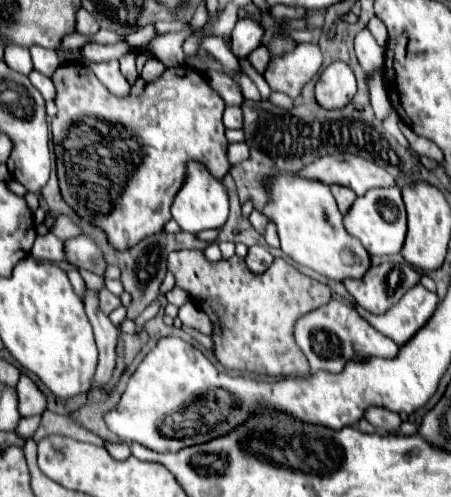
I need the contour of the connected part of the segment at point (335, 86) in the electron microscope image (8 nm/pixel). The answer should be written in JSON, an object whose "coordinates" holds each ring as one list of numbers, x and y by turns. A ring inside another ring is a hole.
{"coordinates":[[334,62,320,74,316,82,316,102,322,108,344,108,356,94,356,78,348,64]]}

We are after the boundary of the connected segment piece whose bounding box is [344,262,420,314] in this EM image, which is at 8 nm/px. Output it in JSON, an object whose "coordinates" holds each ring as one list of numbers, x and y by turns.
{"coordinates":[[384,262,380,266,372,266,360,282,346,280,344,286,358,306,372,314,384,314,418,282,420,274,408,264,392,268,388,262]]}

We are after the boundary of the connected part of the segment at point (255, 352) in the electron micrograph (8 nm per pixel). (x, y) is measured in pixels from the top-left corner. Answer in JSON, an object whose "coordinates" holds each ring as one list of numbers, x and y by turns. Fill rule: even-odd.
{"coordinates":[[200,250,172,252,168,256,168,270,172,270,172,274,176,276,176,286,186,290,192,302,210,316,214,342,212,352,222,366,226,366,228,370,244,370,268,376,308,376,308,360,294,342,294,320,330,302,332,296,326,284,304,276,282,258,274,258,272,266,266,272,254,274,238,256,232,256,230,260,208,262]]}

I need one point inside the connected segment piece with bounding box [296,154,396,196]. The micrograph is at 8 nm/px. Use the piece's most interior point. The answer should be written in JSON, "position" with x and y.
{"position":[360,175]}

